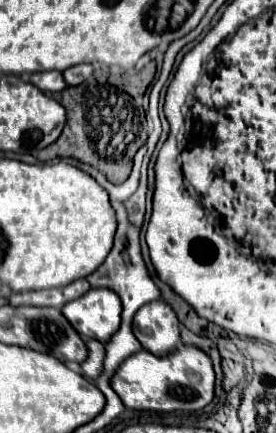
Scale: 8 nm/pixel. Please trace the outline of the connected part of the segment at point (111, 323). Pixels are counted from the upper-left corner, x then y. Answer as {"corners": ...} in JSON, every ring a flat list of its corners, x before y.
{"corners":[[91,289,87,295,69,301,63,315,83,337,107,343,121,323,121,301,115,291]]}

